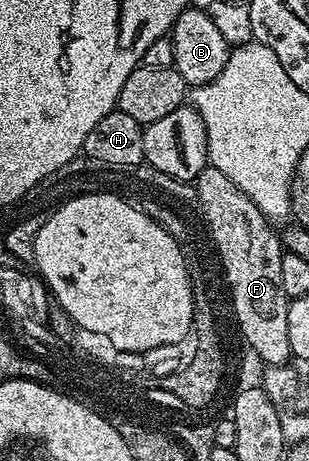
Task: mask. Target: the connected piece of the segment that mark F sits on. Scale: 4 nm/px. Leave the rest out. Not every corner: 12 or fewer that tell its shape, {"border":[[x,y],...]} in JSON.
{"border":[[221,173],[193,186],[247,338],[292,358],[274,226]]}

